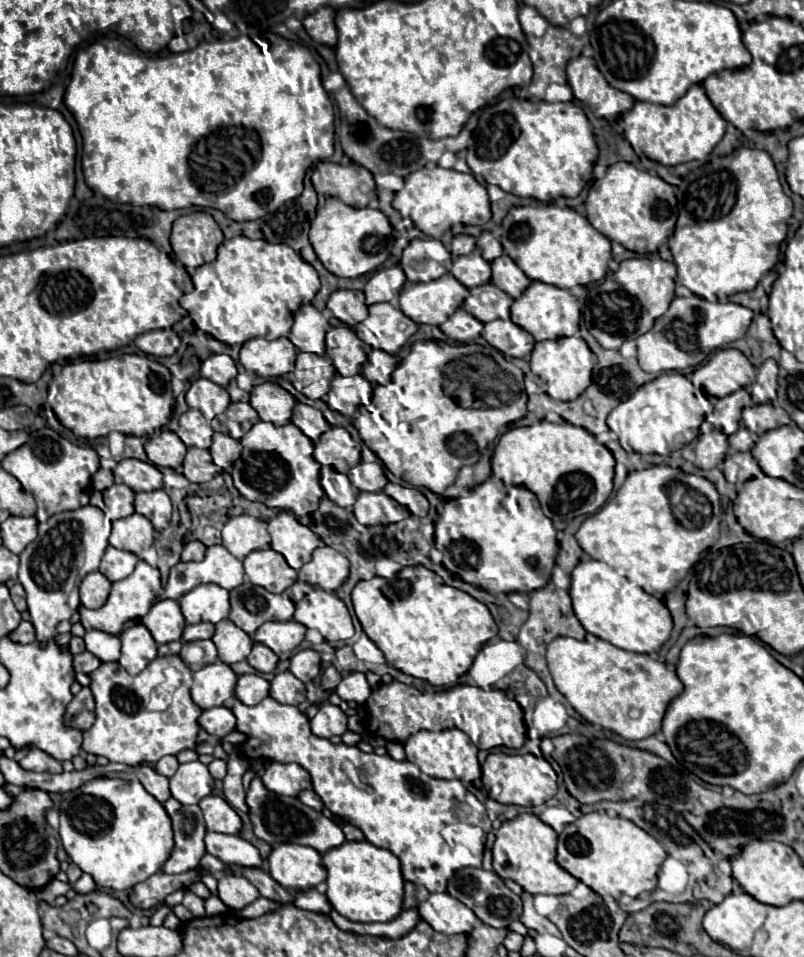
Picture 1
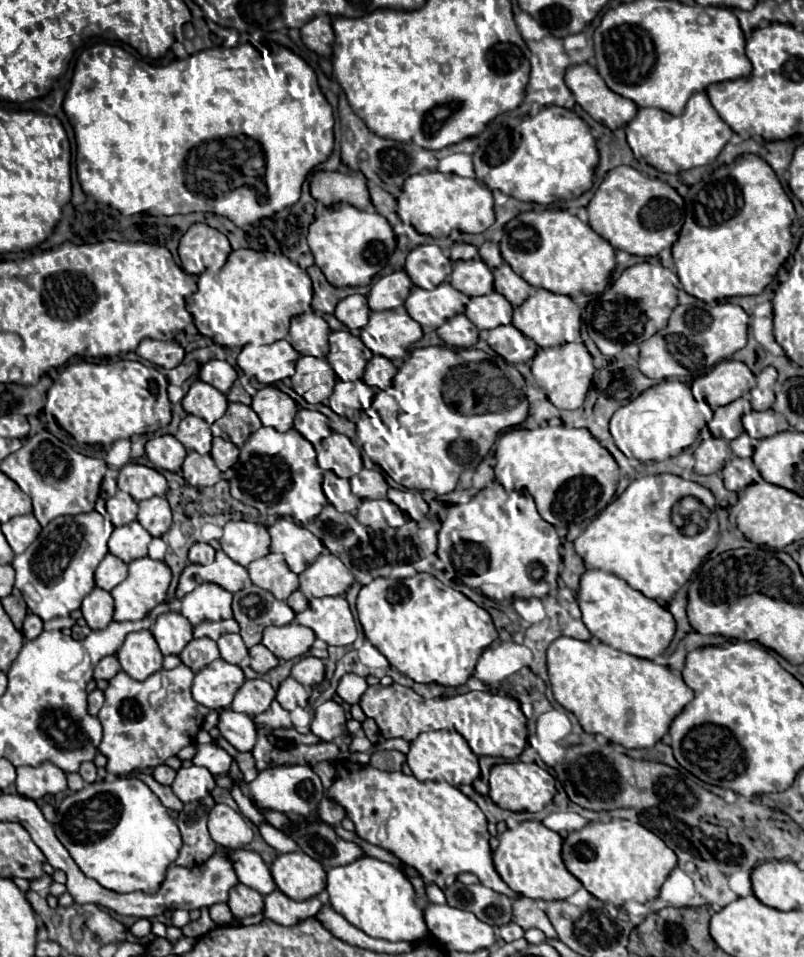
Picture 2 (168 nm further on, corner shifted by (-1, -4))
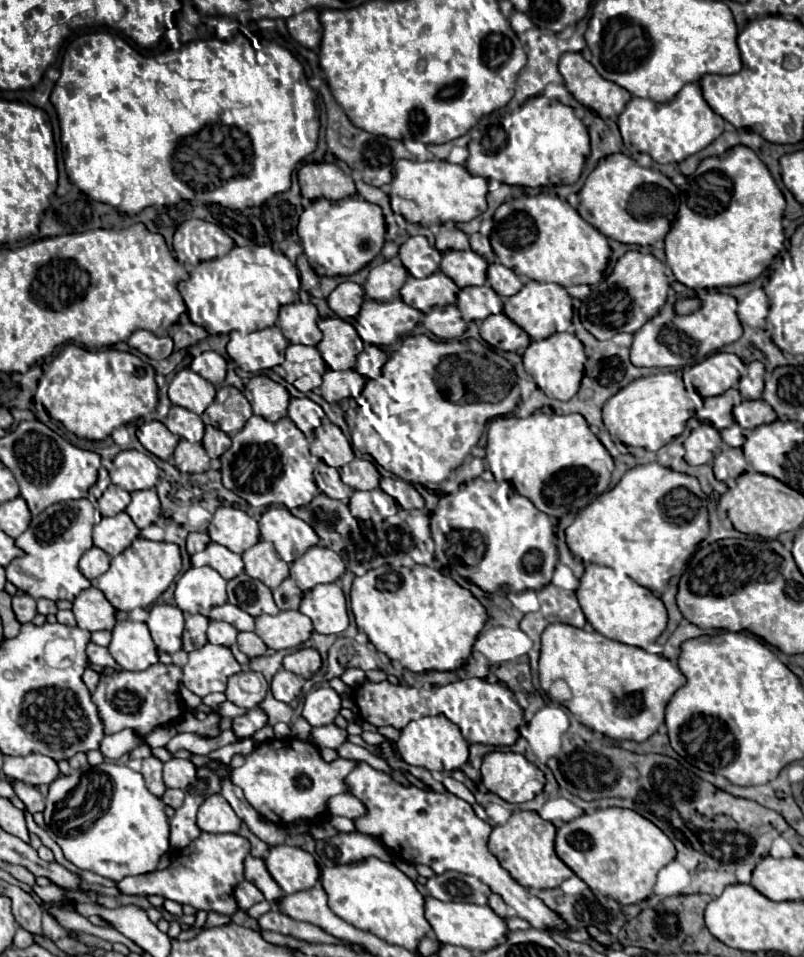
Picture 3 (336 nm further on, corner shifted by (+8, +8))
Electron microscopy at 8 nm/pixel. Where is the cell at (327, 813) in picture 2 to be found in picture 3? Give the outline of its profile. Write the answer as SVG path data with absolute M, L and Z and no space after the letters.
M341 793L329 801L329 813L357 819L357 817L365 815L365 805L361 801L357 801L357 797L353 797L351 793Z

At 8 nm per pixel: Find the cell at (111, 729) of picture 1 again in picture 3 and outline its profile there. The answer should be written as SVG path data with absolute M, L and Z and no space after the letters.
M163 663L151 665L149 669L139 673L121 671L113 675L101 675L101 681L93 691L93 701L99 707L105 733L111 735L125 727L137 729L139 733L149 733L159 725L175 723L183 713L183 703L177 687L179 681L181 681L181 667Z

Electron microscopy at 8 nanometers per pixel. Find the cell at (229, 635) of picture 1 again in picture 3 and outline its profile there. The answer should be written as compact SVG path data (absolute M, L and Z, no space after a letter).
M211 621L211 623L209 623L209 629L207 629L207 639L209 639L209 643L217 643L217 645L231 647L231 645L235 645L237 631L235 631L233 625L229 625L229 623Z

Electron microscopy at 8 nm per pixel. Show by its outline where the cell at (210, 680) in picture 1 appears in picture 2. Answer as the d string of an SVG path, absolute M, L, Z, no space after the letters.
M216 659L196 673L192 697L196 699L196 703L208 709L226 709L230 707L234 693L242 687L244 681L244 673L238 665Z

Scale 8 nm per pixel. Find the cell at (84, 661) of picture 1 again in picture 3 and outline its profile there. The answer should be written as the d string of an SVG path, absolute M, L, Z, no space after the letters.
M89 643L87 645L87 657L93 665L101 665L101 667L113 667L113 669L119 669L119 665L115 663L115 659L111 657L109 649L107 647L99 647L95 643Z

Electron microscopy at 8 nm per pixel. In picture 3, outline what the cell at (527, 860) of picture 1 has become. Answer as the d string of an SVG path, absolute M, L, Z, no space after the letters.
M513 811L505 825L497 825L489 837L489 851L501 861L501 865L527 889L553 889L565 879L573 877L573 871L555 853L555 827L541 819L533 811Z

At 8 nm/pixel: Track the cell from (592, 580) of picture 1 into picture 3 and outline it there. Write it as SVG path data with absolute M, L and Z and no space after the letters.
M587 565L581 577L581 585L577 589L579 605L593 625L595 631L605 635L607 639L641 647L645 649L653 643L667 627L667 609L659 597L655 597L649 589L637 585L627 575L617 575L613 569L603 565Z

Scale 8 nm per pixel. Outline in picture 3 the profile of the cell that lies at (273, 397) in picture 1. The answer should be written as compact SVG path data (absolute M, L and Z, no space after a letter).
M255 375L243 389L247 401L253 407L253 413L275 423L287 415L287 405L289 405L289 391L269 379L267 375Z

